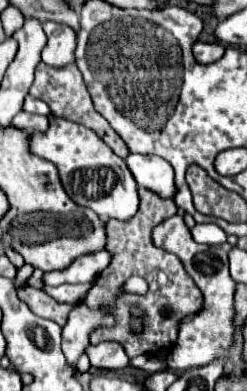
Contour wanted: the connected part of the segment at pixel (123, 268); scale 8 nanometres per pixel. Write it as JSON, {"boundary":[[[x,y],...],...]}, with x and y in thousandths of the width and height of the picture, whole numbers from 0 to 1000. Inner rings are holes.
{"boundary":[[[567,481],[559,491],[567,491],[567,537],[543,558],[526,558],[518,568],[437,563],[429,639],[453,645],[453,670],[389,711],[381,737],[340,762],[348,783],[372,783],[381,793],[397,793],[405,777],[421,793],[437,793],[437,783],[453,777],[462,783],[453,803],[462,803],[462,813],[478,813],[478,824],[462,824],[462,834],[405,834],[397,844],[381,844],[381,854],[364,859],[364,880],[397,880],[421,870],[470,870],[502,885],[502,895],[526,916],[567,910],[567,905],[632,905],[648,890],[688,890],[721,864],[721,834],[729,834],[737,813],[794,803],[794,793],[818,788],[818,747],[802,742],[802,731],[785,726],[769,701],[753,701],[721,655],[704,655],[656,634],[632,634],[615,624],[623,578],[656,573],[672,563],[672,552],[704,552],[721,542],[721,527],[696,512],[640,506],[640,496],[623,496],[615,486]],[[526,706],[575,706],[599,721],[599,747],[583,757],[518,757],[494,742],[510,711],[526,711]],[[510,767],[543,767],[543,777],[559,777],[567,788],[591,793],[583,849],[567,859],[543,859],[518,844],[526,793],[502,788]]]}

